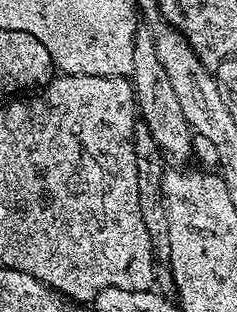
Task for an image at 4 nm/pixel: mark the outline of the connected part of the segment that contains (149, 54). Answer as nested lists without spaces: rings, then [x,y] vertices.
[[[140,25],[134,37],[134,69],[130,76],[132,88],[136,94],[136,110],[139,118],[148,126],[154,141],[160,146],[161,156],[168,159],[173,168],[180,169],[194,155],[194,132],[188,126],[186,113],[182,113],[182,105],[178,105],[178,96],[174,94],[174,85],[170,85],[170,77],[158,59],[158,49],[152,36],[152,28]]]

